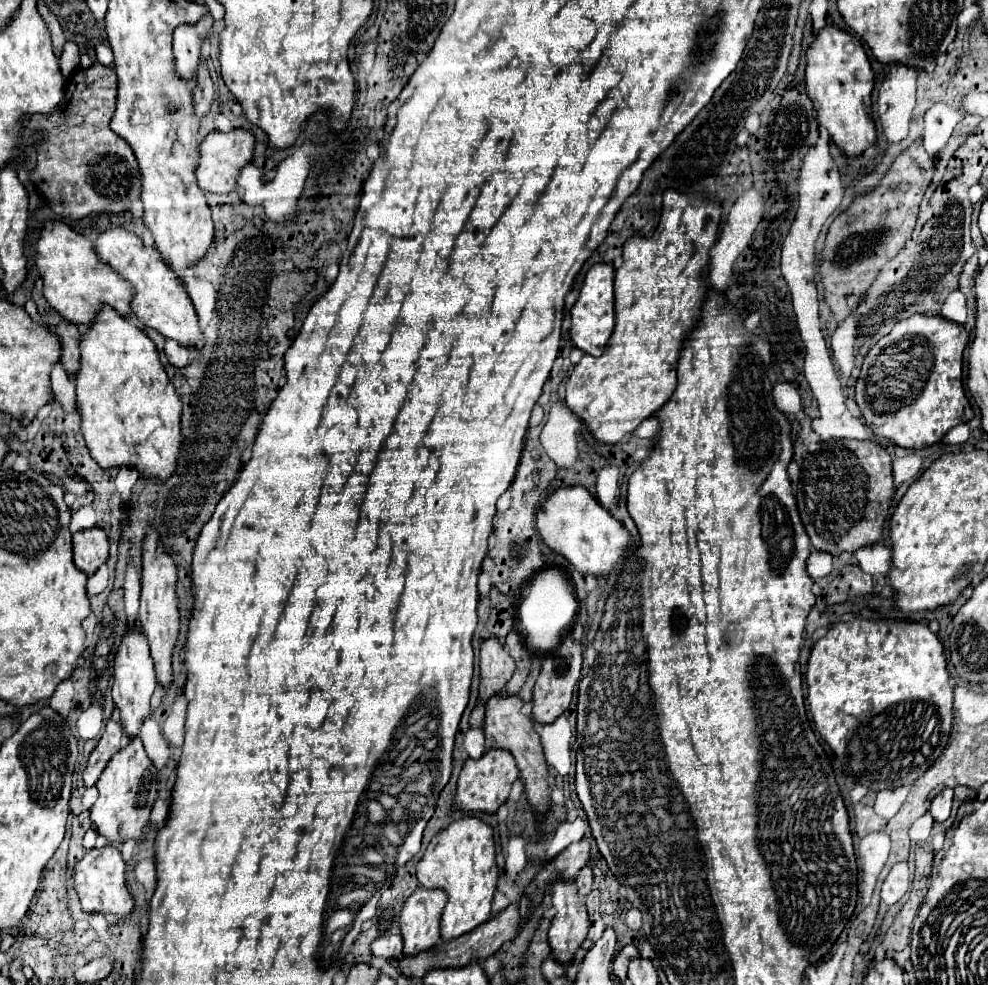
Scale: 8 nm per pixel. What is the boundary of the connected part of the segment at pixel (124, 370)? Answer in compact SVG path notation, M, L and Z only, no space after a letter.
M103 307L99 311L91 329L83 331L81 339L81 371L77 373L77 403L81 415L81 431L91 451L91 457L103 469L111 467L133 467L139 469L141 477L165 481L175 473L179 461L179 449L183 445L181 435L181 411L183 403L169 381L159 353L153 341L139 331L127 317L119 315L111 307Z

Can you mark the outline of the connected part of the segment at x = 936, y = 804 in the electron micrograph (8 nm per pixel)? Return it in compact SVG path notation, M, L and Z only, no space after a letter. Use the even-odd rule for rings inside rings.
M943 789L933 801L931 801L931 815L935 821L947 821L951 815L951 803L953 803L953 789Z

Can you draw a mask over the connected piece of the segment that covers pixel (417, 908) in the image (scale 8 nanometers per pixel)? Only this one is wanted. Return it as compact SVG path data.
M419 887L403 905L401 917L399 917L399 925L401 925L401 935L405 941L403 947L403 955L417 955L421 951L431 949L433 945L437 945L439 941L439 923L441 923L441 915L443 915L443 907L445 907L447 895L441 889L423 889Z

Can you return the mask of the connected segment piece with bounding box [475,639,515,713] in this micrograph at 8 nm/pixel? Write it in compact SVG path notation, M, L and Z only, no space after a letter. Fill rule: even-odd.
M497 639L483 641L479 657L481 657L481 685L479 685L479 703L475 713L483 711L483 707L491 697L503 693L515 669L515 661Z

